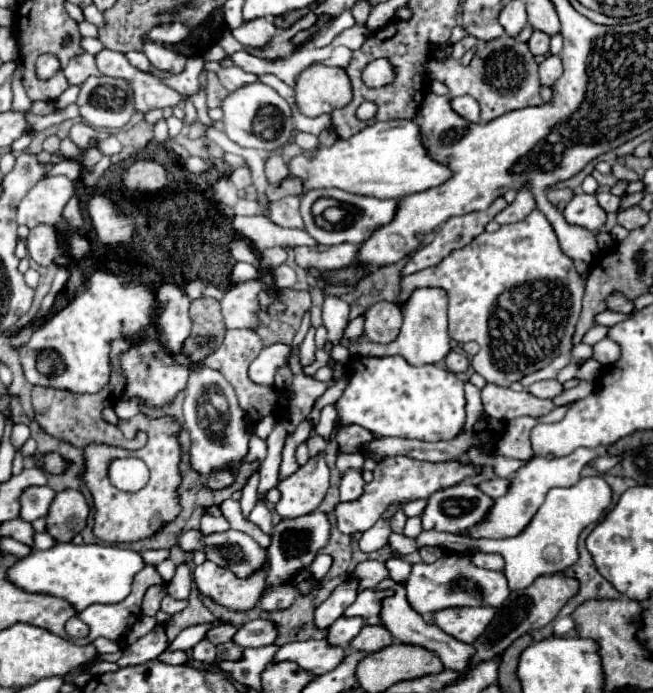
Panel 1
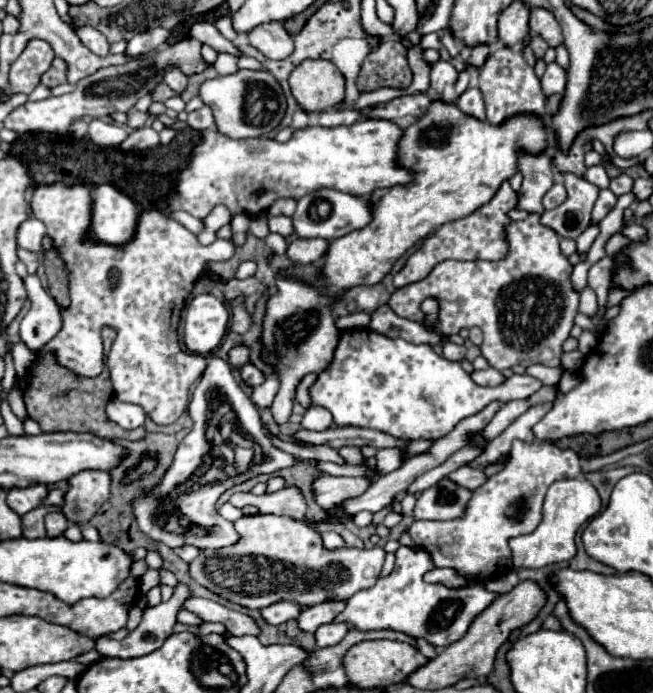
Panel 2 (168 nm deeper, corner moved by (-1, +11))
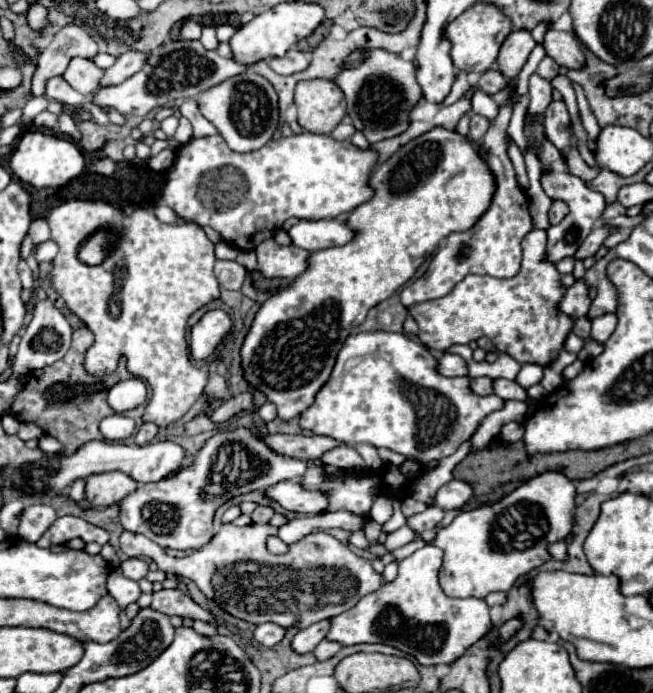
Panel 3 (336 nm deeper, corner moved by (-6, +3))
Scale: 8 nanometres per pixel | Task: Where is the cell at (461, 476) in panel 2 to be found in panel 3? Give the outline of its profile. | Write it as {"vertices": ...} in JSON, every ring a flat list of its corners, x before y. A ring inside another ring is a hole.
{"vertices":[[451,480,449,484,437,490,431,506,437,506,441,510,453,510,461,508,469,498,471,498,471,488,467,488,467,484,463,484,461,480]]}

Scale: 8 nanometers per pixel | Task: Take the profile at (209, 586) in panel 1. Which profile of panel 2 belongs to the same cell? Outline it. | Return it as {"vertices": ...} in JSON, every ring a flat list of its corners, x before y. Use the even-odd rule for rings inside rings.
{"vertices":[[274,514,242,516,234,522,242,540,230,548,206,550,190,564,192,578,210,592,246,606,262,610,278,600,294,600,302,606,314,606,324,600,346,600,362,588,370,588,380,578,386,552,374,548,338,548,326,550,320,534,308,524],[214,558,214,578,206,572,206,562]]}

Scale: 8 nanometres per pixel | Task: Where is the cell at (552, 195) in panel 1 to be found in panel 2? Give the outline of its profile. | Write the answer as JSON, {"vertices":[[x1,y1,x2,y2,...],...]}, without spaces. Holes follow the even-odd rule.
{"vertices":[[558,178,544,196,544,208,552,210,552,208,560,206,564,200,566,200,566,188,564,188,564,182]]}

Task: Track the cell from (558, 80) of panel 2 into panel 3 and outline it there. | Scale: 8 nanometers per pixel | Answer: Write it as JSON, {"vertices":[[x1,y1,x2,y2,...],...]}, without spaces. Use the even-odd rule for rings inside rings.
{"vertices":[[551,102,547,112,545,112,545,120,543,120,543,128,545,128,545,138,561,152,565,154,565,150,573,144,571,136,571,118,569,112,565,108,565,102]]}

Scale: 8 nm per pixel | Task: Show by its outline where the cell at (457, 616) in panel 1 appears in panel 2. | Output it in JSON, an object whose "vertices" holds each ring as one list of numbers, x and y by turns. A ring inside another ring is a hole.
{"vertices":[[406,548,396,550,396,566,390,576,380,578,372,588,358,590,348,598,346,608,334,618,334,622,348,622,358,630,398,630,414,638,424,638,432,646,450,646,460,640,474,618,496,598,494,592,488,592,484,586,470,586,462,590,450,590,442,584,426,584,422,576,430,570,432,558,424,548]]}

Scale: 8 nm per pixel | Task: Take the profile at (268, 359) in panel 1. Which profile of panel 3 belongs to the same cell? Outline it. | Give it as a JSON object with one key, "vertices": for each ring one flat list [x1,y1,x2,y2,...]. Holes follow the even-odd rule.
{"vertices":[[243,392,227,402,223,402,219,408,215,408,211,414,209,414,209,420,215,422,215,424,221,424,221,422,227,422,231,416,239,414,239,412,245,412,251,408,251,394,249,392]]}

